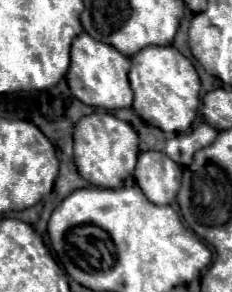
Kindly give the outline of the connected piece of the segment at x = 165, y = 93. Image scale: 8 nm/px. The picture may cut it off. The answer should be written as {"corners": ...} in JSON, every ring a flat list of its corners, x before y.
{"corners":[[146,46,132,58,128,74,134,90,134,110,140,118,162,132,184,132,196,118,200,104,200,80,192,62,180,54,174,46]]}

